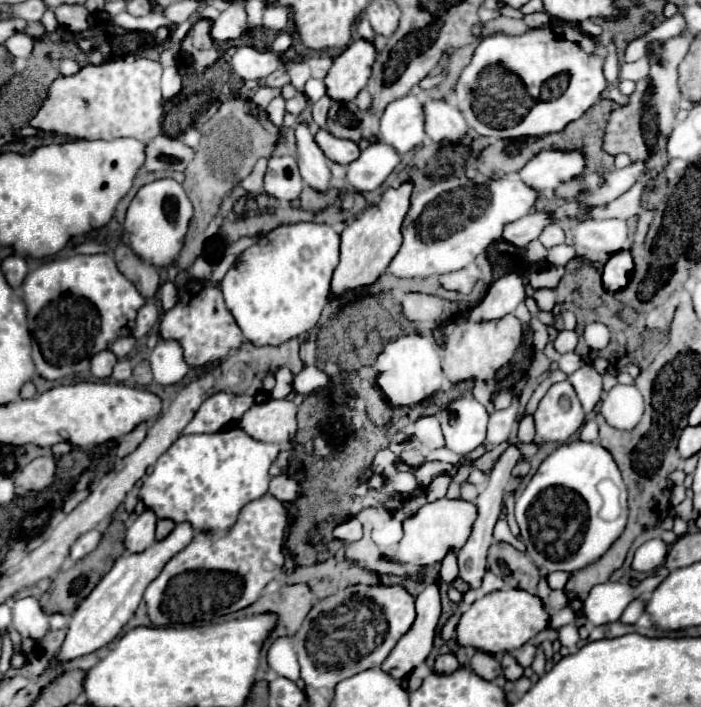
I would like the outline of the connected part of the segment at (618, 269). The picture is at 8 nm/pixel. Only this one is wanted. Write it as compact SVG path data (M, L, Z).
M620 251L612 255L602 271L602 283L606 291L620 291L628 285L632 273L632 255L628 251Z

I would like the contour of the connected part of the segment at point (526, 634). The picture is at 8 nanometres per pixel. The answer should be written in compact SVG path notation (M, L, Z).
M502 589L484 595L474 601L472 607L462 613L460 623L456 627L456 641L462 647L474 647L478 651L496 655L496 653L512 653L528 639L536 637L548 625L548 613L544 603L522 589Z

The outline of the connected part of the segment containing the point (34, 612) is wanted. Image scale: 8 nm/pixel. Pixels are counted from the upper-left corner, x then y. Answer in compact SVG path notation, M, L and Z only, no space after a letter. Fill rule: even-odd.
M26 597L14 603L12 609L12 627L22 635L34 641L40 641L50 631L48 615L40 609L38 599Z

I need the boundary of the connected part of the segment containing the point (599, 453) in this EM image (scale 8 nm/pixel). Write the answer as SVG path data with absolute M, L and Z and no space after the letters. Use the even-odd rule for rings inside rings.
M574 441L558 447L518 495L514 513L520 527L520 539L526 545L526 555L542 571L574 573L584 569L590 561L598 561L598 557L602 557L602 553L606 553L606 549L610 549L610 545L622 535L628 517L626 505L614 521L606 521L598 515L602 497L596 485L604 479L612 479L622 487L622 475L612 455L602 445Z

